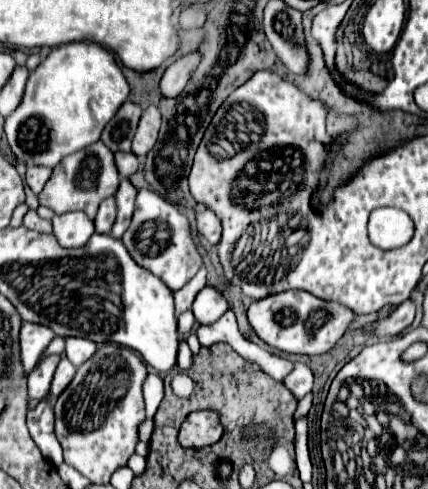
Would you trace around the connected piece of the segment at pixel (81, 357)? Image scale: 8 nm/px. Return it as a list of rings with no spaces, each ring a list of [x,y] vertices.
[[[67,338],[65,352],[73,366],[81,366],[85,360],[89,360],[93,356],[95,350],[97,350],[95,342],[89,342],[85,338]]]

